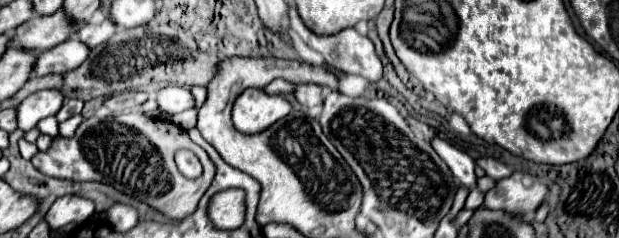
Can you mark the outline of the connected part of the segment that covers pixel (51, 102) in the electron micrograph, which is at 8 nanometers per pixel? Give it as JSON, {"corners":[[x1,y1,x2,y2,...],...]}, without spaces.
{"corners":[[44,89,32,93,18,105,18,129,30,131,32,127,36,127,40,119,56,115,62,103,64,103,64,95,60,95,60,91]]}

